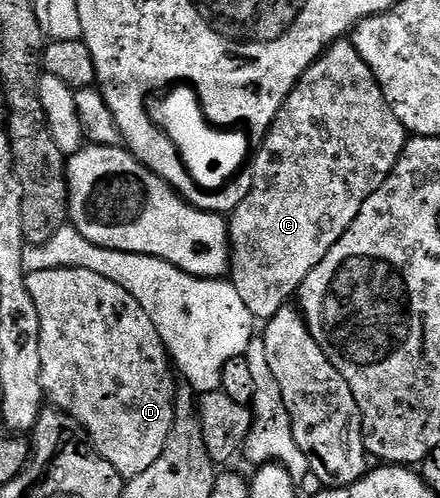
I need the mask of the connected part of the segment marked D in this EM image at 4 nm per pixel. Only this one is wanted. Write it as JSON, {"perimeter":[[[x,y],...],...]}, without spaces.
{"perimeter":[[[49,268],[45,272],[33,272],[27,276],[27,287],[29,296],[33,296],[33,304],[37,304],[37,316],[41,322],[40,380],[46,401],[54,409],[64,410],[70,418],[76,418],[97,448],[97,452],[101,452],[101,456],[105,456],[105,460],[109,460],[109,464],[113,464],[113,468],[117,468],[117,472],[122,474],[124,479],[130,480],[141,476],[141,472],[145,472],[145,468],[153,468],[153,464],[157,464],[157,460],[165,452],[165,444],[175,423],[177,378],[173,373],[173,363],[168,355],[167,345],[161,340],[153,320],[149,320],[145,308],[141,308],[141,304],[137,304],[137,300],[133,300],[133,296],[129,296],[129,292],[121,288],[121,284],[113,284],[113,280],[105,280],[105,276],[89,272],[89,268]]]}

